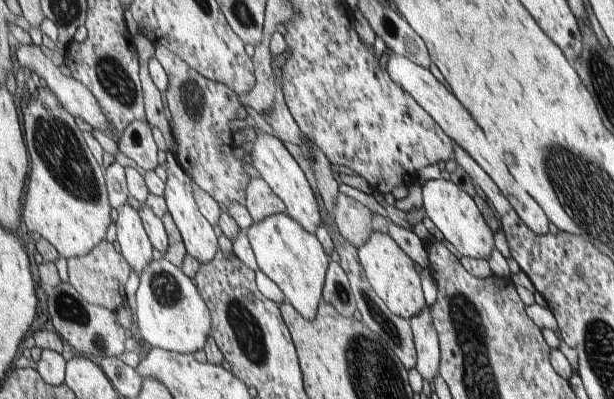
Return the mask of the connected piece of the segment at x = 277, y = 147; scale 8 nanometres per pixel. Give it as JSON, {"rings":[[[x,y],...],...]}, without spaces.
{"rings":[[[256,134],[256,141],[247,146],[247,155],[251,164],[257,169],[258,173],[271,186],[272,189],[284,200],[287,205],[287,213],[292,216],[299,224],[310,233],[316,234],[322,222],[322,213],[316,191],[310,187],[306,173],[298,165],[298,161],[292,157],[292,153],[284,147],[284,143],[276,136]]]}

